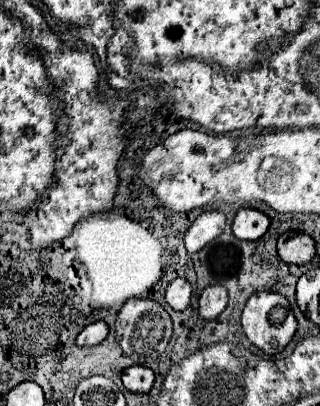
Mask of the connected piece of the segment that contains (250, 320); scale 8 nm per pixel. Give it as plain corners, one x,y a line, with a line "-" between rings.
256,292
248,298
244,310
242,310
242,328
248,340
258,346
266,354
278,354
284,350
284,346
292,340
296,332
296,316
290,308
290,302
286,296
278,292

